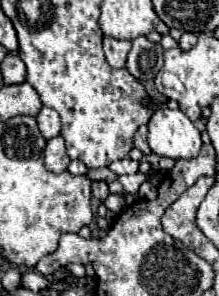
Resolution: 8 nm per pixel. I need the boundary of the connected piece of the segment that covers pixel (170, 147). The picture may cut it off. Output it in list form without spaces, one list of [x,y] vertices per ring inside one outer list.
[[[160,105],[148,123],[148,145],[150,145],[152,153],[156,153],[160,157],[194,159],[200,153],[202,141],[200,141],[200,131],[194,127],[194,123],[180,109],[172,111],[166,105]]]

